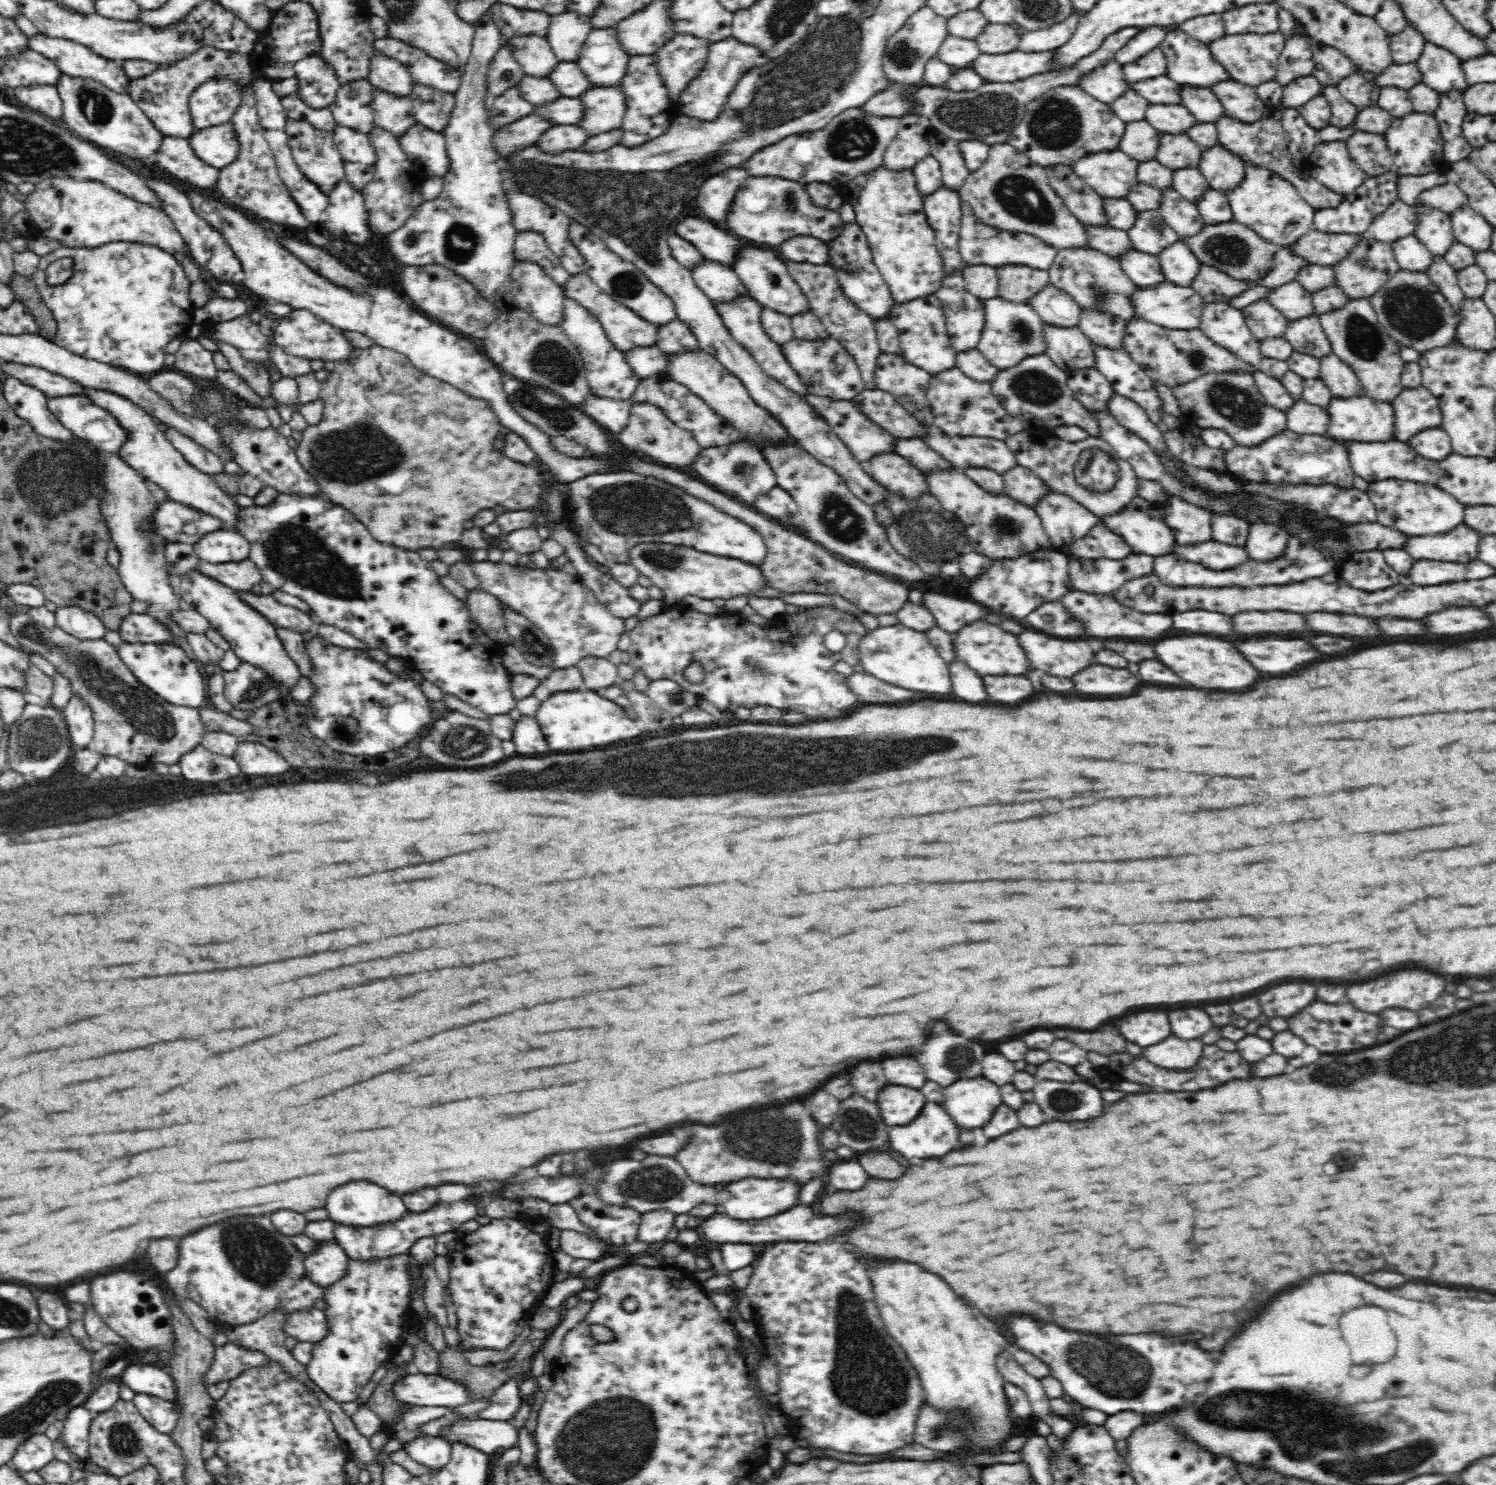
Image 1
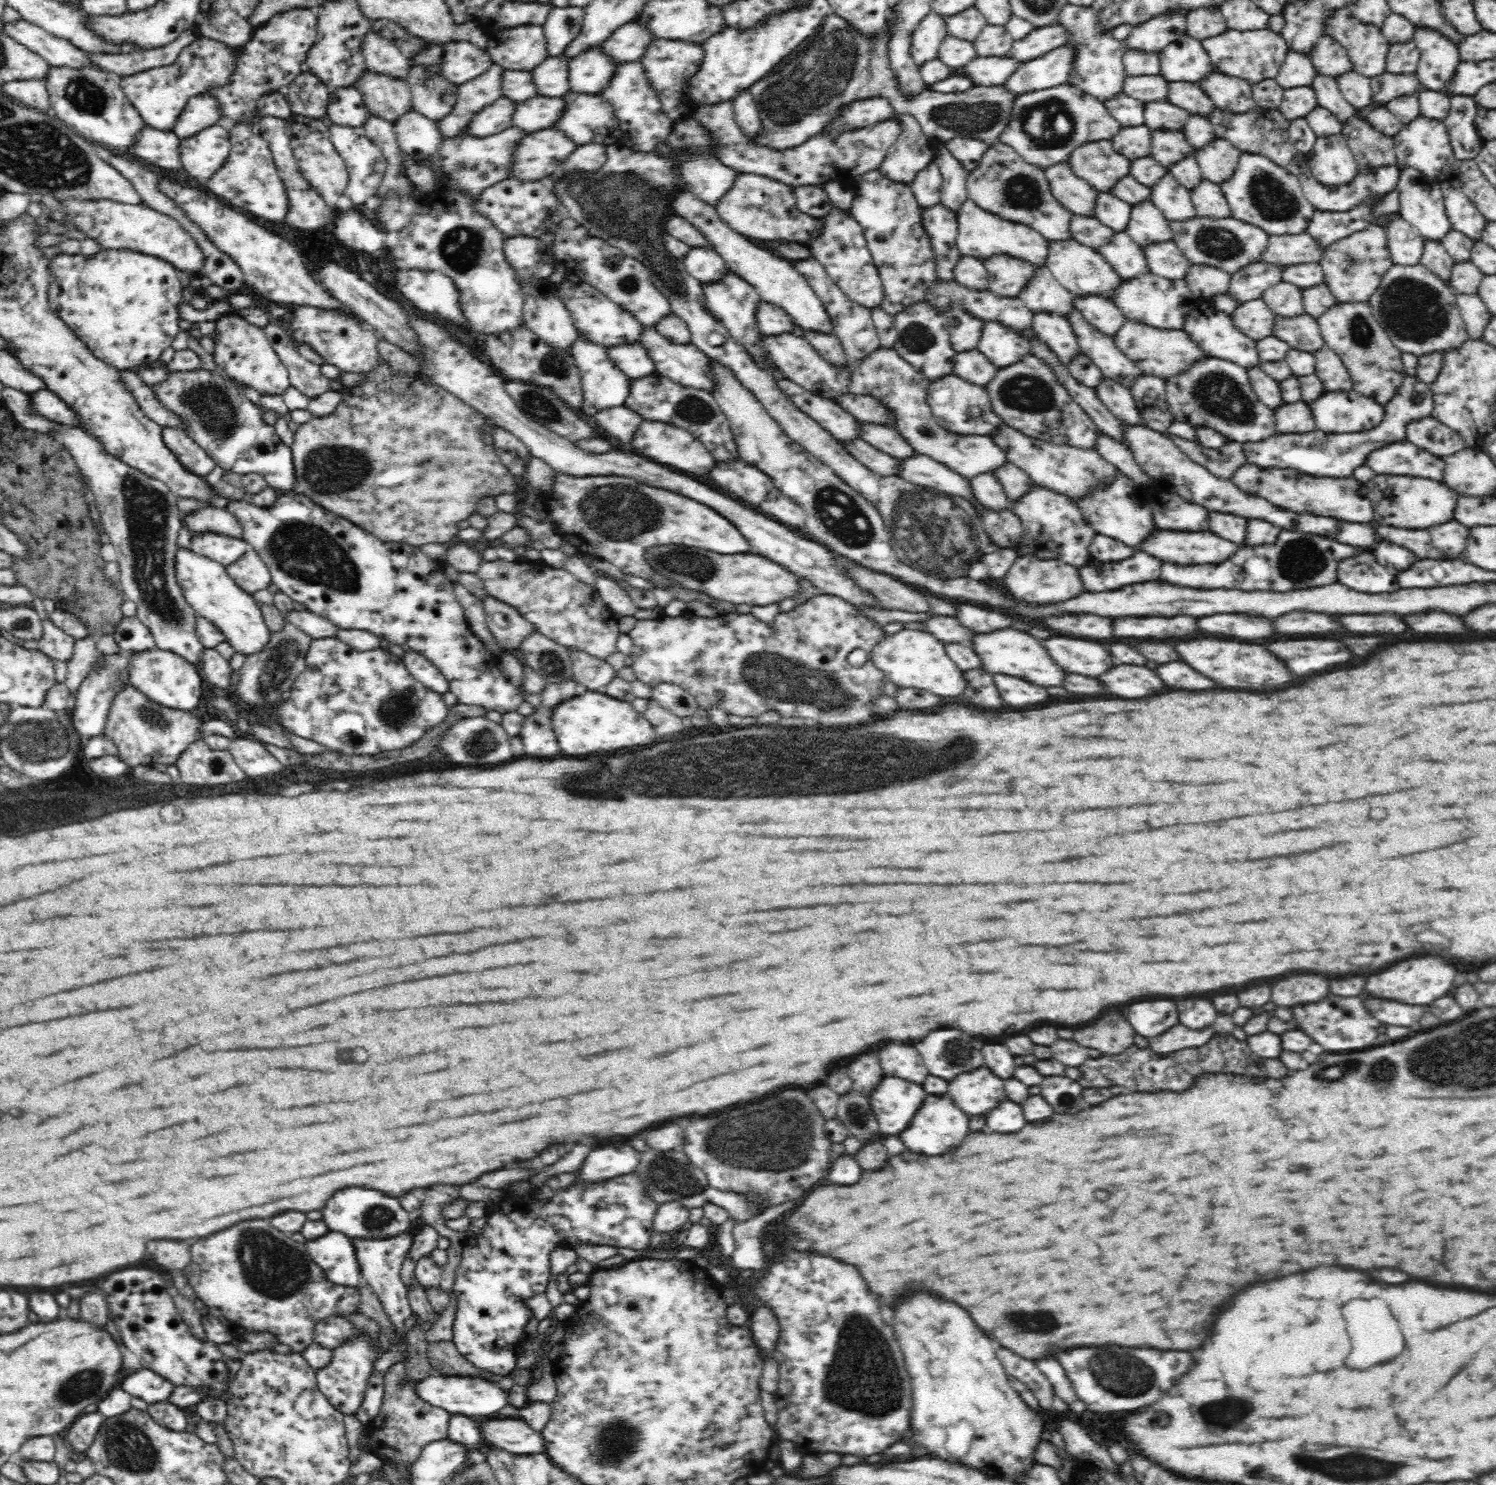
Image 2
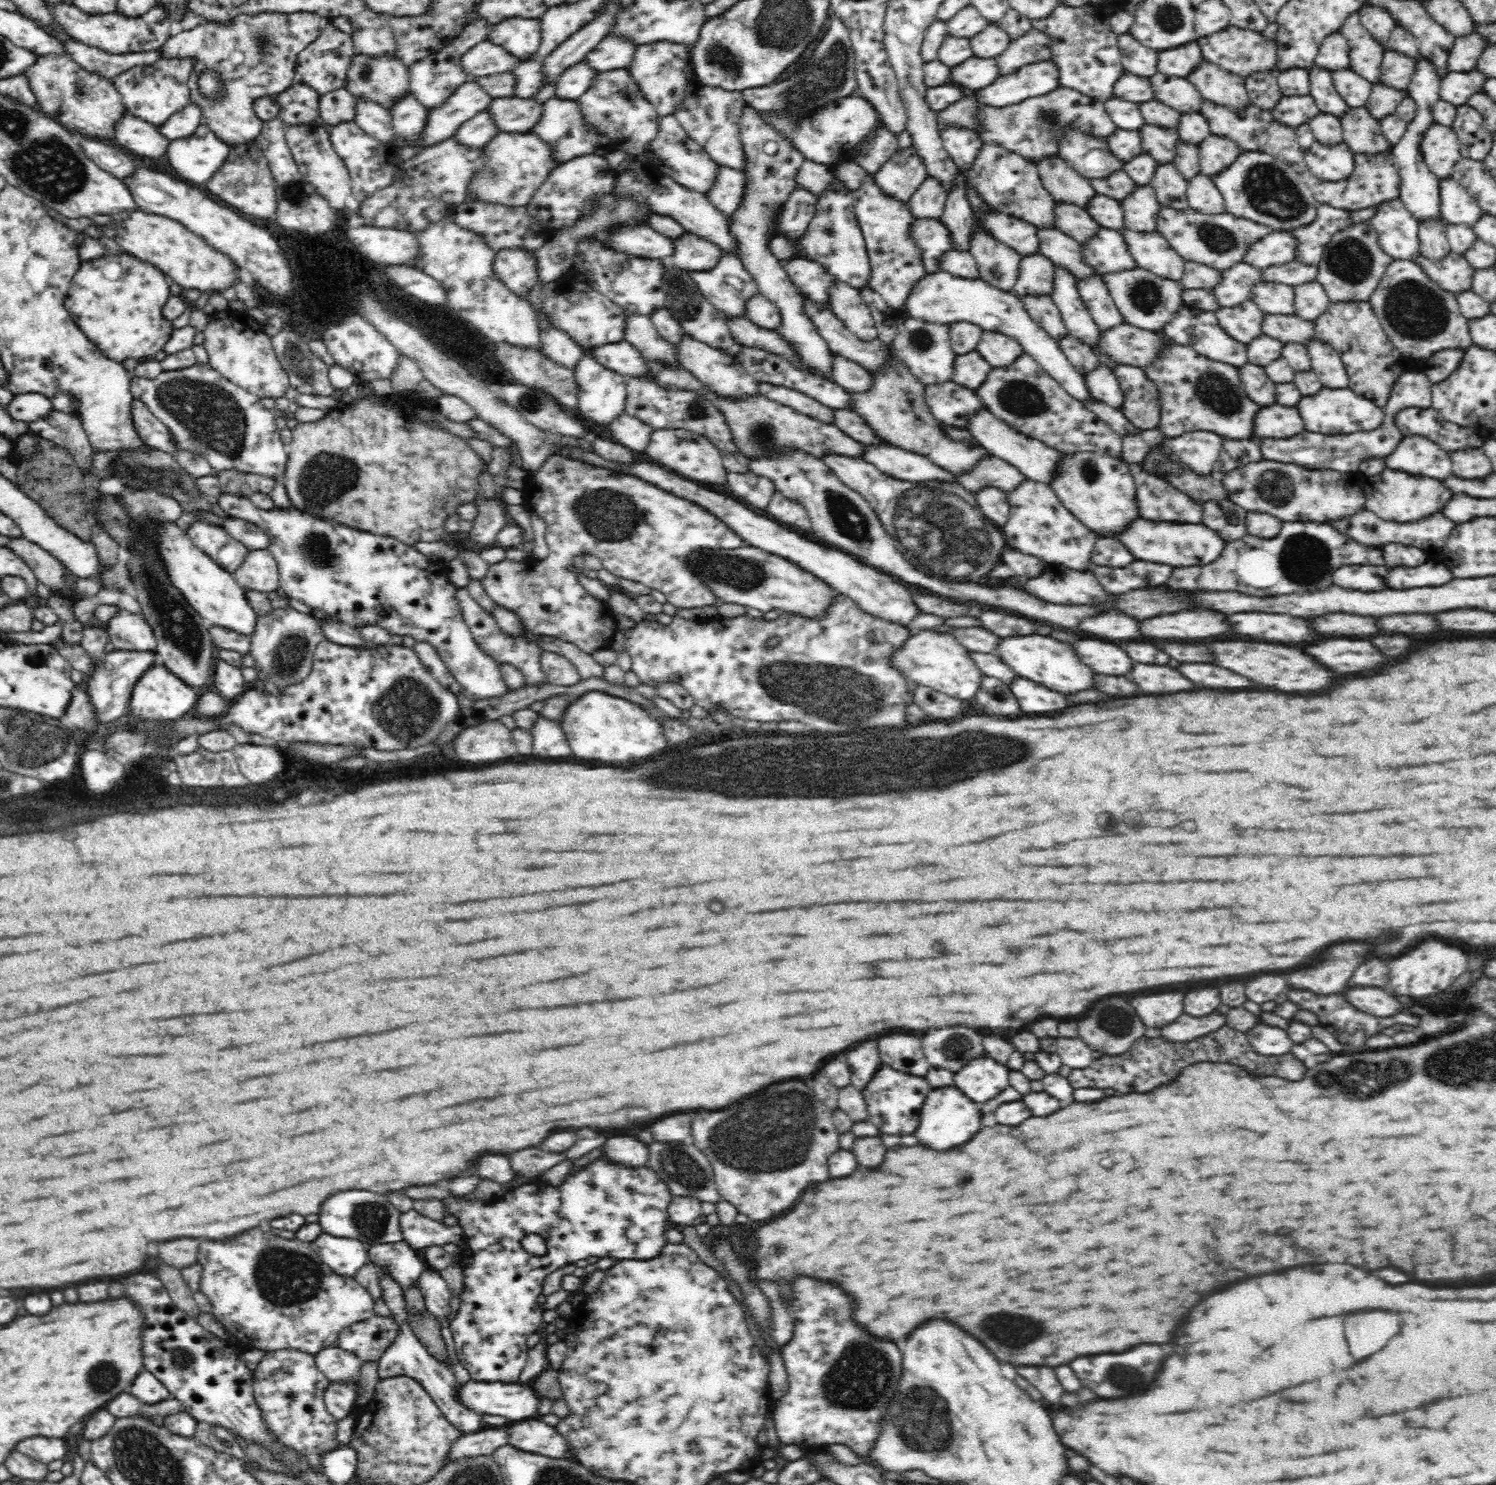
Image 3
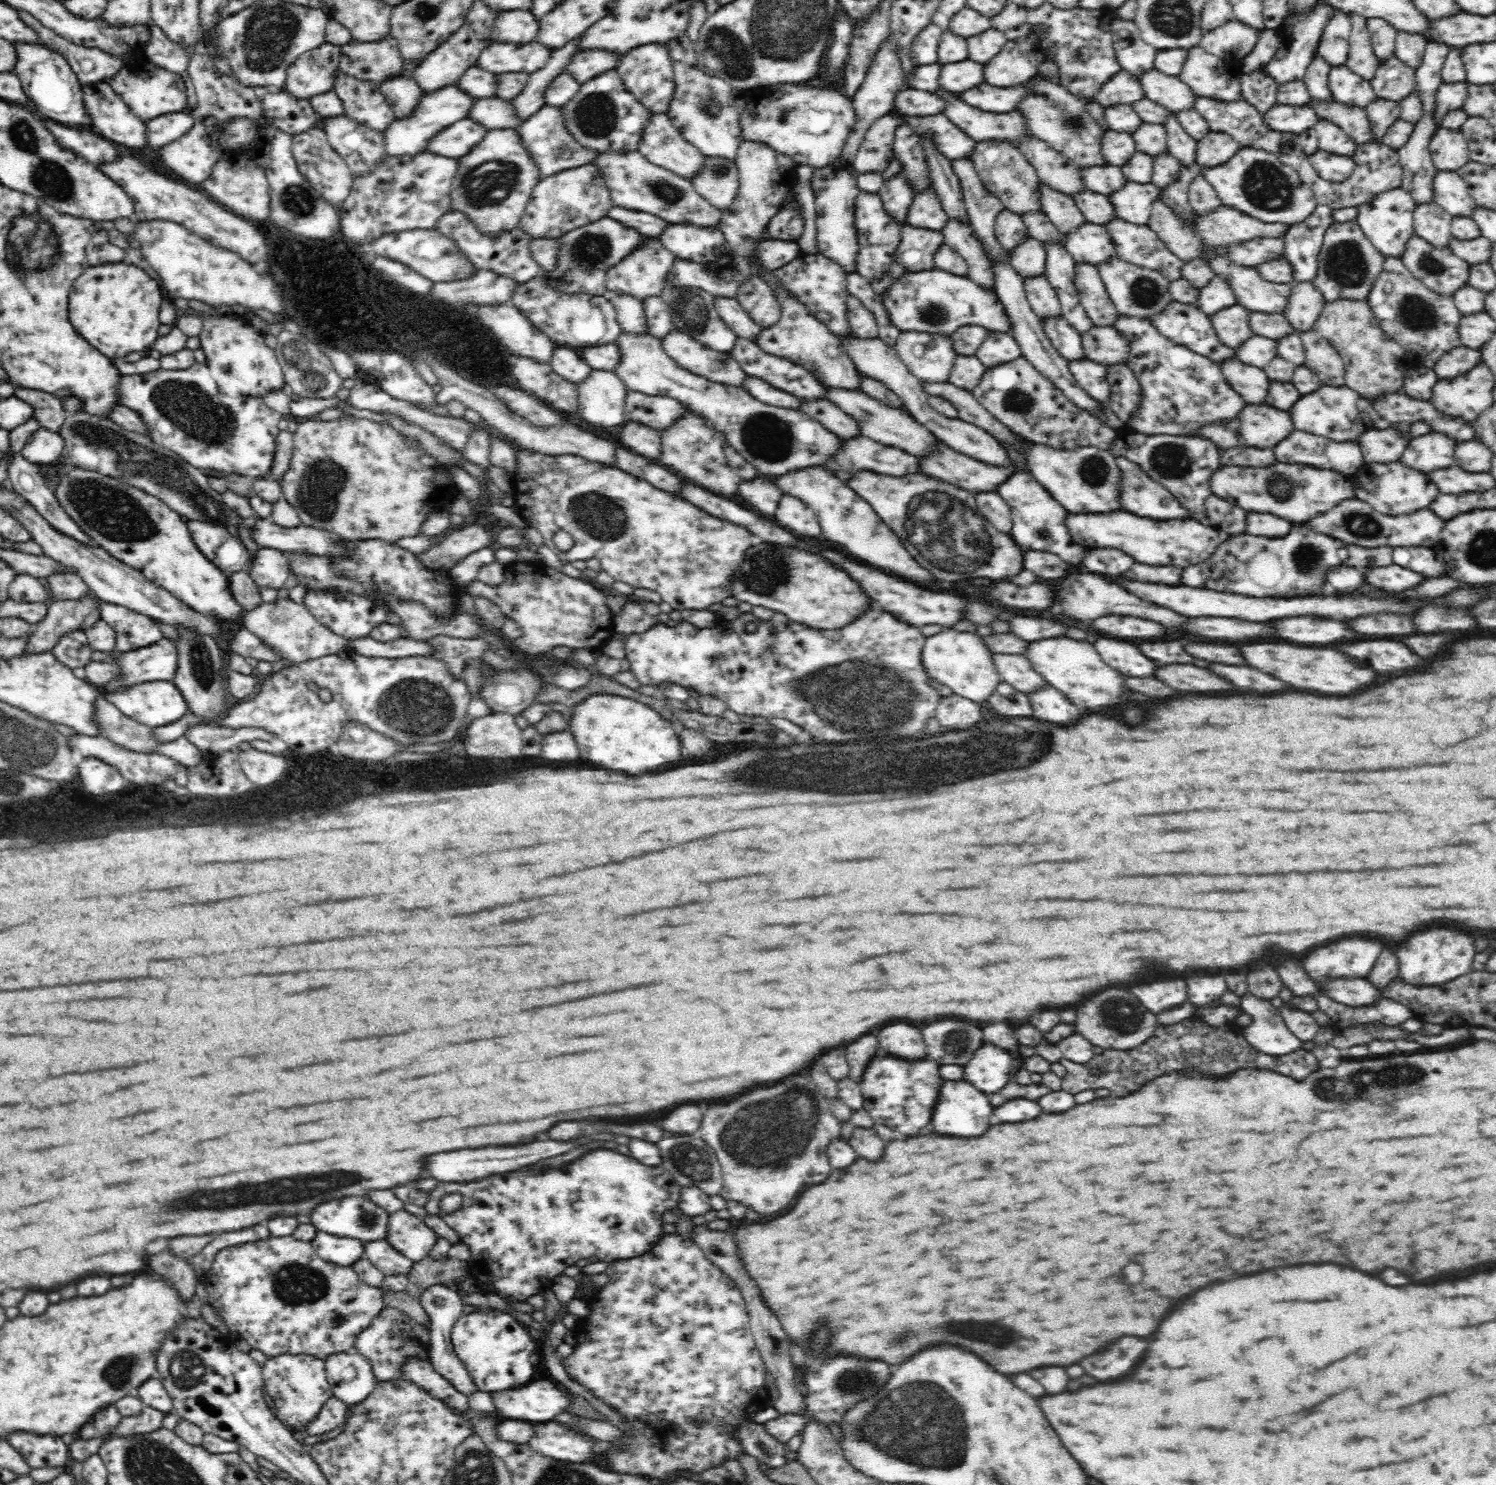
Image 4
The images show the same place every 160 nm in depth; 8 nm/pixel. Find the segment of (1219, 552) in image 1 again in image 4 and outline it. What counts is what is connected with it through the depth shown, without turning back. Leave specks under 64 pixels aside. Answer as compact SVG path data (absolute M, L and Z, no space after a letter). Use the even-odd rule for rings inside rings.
M1118 510L1112 514L1072 514L1066 516L1066 525L1072 538L1078 538L1086 548L1120 548L1130 554L1136 562L1156 564L1156 566L1194 566L1198 562L1208 560L1216 548L1222 544L1220 534L1214 528L1208 528L1196 520L1166 520L1156 522L1150 518L1140 518L1137 514ZM1200 556L1200 558L1190 558Z

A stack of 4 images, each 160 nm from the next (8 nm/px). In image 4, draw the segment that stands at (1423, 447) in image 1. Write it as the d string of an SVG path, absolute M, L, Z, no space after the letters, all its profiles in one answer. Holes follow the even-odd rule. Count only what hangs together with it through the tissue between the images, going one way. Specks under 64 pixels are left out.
M1401 391L1388 394L1372 402L1374 409L1391 424L1414 424L1424 422L1430 433L1454 438L1454 443L1475 441L1475 430L1471 423L1448 417L1430 401L1408 398Z

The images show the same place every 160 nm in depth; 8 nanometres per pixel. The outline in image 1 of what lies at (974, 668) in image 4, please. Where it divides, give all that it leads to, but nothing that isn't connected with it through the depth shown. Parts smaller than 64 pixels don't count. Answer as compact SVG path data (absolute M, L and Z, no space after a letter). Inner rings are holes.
M899 622L890 626L874 627L860 635L857 665L867 674L892 686L900 686L926 694L948 694L950 673L948 664L922 631L912 630Z

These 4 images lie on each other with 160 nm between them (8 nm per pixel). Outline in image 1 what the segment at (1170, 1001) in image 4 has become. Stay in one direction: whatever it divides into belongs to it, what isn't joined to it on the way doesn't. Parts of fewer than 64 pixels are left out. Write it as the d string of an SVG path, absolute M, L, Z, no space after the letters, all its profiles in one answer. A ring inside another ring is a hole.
M1142 1012L1140 1016L1134 1016L1128 1022L1122 1022L1120 1032L1128 1040L1134 1040L1140 1048L1158 1044L1171 1036L1170 1024L1164 1012Z

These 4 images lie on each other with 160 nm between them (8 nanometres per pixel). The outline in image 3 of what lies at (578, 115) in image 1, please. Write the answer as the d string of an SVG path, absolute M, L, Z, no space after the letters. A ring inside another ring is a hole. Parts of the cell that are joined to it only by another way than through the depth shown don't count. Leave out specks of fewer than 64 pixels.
M495 98L490 102L488 111L494 115L494 121L501 131L507 133L530 133L542 120L544 103L538 99Z

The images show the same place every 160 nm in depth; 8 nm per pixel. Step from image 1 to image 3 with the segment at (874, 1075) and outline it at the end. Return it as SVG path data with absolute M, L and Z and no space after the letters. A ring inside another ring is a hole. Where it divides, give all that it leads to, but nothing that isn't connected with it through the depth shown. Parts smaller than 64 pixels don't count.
M864 1042L862 1046L856 1046L854 1050L848 1050L846 1060L848 1060L848 1066L854 1074L851 1084L861 1091L882 1066L876 1042Z

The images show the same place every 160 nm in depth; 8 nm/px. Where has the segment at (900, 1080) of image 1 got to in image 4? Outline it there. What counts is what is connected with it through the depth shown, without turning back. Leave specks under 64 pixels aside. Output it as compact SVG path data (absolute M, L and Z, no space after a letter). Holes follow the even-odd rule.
M908 1024L886 1026L878 1032L878 1052L876 1056L891 1056L906 1062L917 1062L927 1058L926 1045L918 1028Z

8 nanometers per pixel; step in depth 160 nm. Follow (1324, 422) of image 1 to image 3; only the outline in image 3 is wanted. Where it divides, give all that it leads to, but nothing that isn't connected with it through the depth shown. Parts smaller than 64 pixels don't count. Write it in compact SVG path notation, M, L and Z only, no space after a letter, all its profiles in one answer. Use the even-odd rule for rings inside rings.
M1266 406L1262 412L1258 412L1262 418L1258 418L1258 438L1290 438L1295 434L1305 431L1304 419L1298 407L1294 406Z

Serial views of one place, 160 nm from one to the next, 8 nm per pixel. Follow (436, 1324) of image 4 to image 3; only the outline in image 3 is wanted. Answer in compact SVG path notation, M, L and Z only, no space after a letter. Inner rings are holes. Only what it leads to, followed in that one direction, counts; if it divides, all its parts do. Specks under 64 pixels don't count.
M426 1265L421 1270L417 1283L420 1286L420 1292L424 1297L429 1314L436 1319L441 1318L438 1319L440 1323L446 1322L444 1318L452 1312L452 1310L449 1310L451 1293L446 1280L442 1278L439 1271Z

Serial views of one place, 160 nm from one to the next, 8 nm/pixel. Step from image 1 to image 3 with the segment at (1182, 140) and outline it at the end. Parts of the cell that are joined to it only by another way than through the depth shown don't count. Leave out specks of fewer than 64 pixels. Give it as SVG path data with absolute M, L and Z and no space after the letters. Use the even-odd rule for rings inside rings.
M1146 124L1140 132L1142 132L1144 152L1148 152L1158 165L1173 163L1173 159L1177 158L1176 152L1181 140L1176 130L1168 130L1168 128L1164 130L1164 128Z

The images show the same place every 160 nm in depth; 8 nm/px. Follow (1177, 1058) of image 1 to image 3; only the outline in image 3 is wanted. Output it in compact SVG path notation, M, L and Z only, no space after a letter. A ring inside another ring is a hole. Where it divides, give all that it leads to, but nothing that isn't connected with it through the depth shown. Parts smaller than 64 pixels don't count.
M1212 1012L1204 1018L1194 1018L1182 1013L1176 1022L1161 1028L1161 1038L1168 1042L1192 1042L1202 1036L1216 1032L1222 1025L1226 1024L1225 1015L1220 1012Z

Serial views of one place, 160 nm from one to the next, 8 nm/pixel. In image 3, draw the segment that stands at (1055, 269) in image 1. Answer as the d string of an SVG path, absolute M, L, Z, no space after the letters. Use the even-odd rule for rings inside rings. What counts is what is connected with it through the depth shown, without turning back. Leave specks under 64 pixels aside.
M1058 229L1039 230L1040 253L1061 270L1065 270L1076 284L1099 276L1096 267L1086 261L1084 247Z

